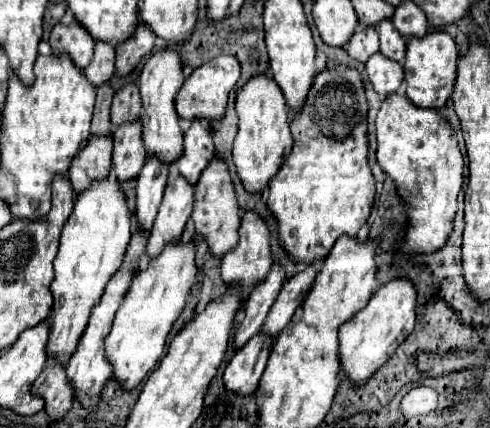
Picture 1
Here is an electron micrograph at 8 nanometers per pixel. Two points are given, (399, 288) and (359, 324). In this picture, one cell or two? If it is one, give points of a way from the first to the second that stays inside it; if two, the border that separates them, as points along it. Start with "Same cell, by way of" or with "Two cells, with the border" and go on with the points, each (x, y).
Same cell, by way of (358, 321)

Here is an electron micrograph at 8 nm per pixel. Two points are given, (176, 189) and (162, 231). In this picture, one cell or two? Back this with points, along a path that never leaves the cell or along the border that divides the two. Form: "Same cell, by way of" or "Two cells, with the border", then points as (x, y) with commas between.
Same cell, by way of (170, 221)

